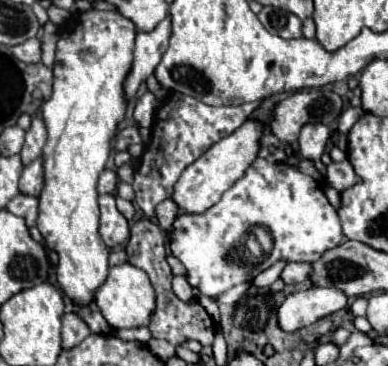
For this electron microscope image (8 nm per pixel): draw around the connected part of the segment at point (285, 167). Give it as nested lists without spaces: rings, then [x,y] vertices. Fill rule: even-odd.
[[[256,158],[244,176],[236,180],[210,210],[204,214],[180,214],[174,220],[170,238],[172,254],[186,266],[190,286],[196,286],[204,296],[230,304],[242,296],[242,282],[248,280],[254,268],[266,270],[278,260],[314,262],[326,250],[340,244],[342,228],[320,182],[290,164],[272,164]],[[252,224],[264,224],[264,228],[272,232],[274,248],[261,264],[232,264],[228,252],[232,252],[232,244],[236,244]]]

